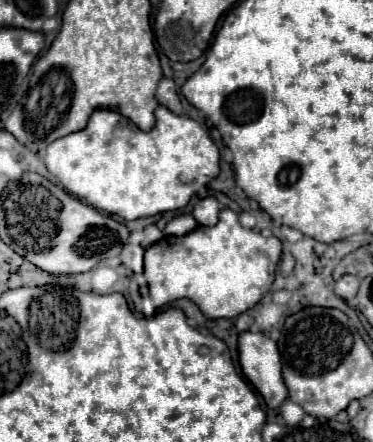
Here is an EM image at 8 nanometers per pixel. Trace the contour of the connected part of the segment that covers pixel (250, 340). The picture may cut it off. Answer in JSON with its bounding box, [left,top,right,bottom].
[240,331,288,409]

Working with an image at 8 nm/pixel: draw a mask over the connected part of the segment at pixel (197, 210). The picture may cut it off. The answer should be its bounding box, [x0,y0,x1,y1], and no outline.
[194,197,220,225]

